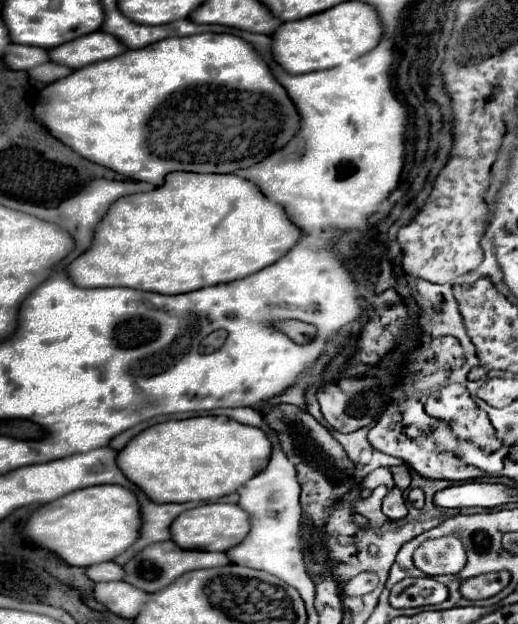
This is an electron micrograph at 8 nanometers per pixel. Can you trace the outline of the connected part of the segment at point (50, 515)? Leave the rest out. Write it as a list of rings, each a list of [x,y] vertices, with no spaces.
[[[95,485],[39,507],[29,517],[25,533],[33,543],[55,551],[65,563],[91,567],[113,561],[133,547],[135,539],[139,539],[139,527],[143,527],[143,519],[139,515],[137,495],[131,489],[123,485]]]

